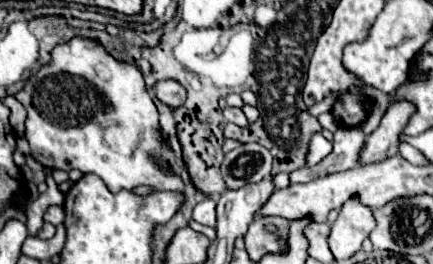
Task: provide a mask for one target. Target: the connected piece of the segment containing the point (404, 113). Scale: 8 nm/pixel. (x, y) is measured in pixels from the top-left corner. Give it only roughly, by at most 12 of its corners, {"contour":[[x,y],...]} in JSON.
{"contour":[[394,101],[380,125],[366,135],[360,163],[398,153],[398,139],[414,103]]}

